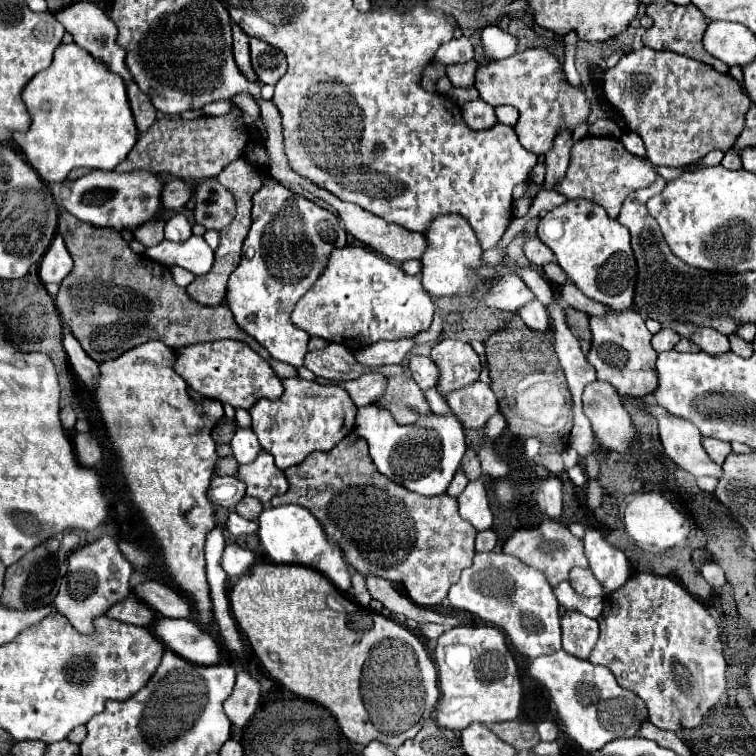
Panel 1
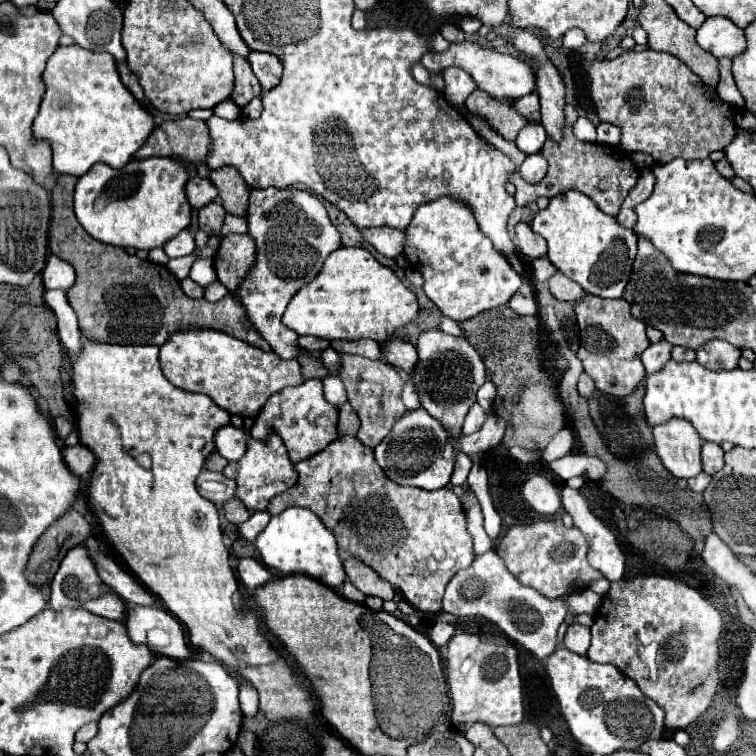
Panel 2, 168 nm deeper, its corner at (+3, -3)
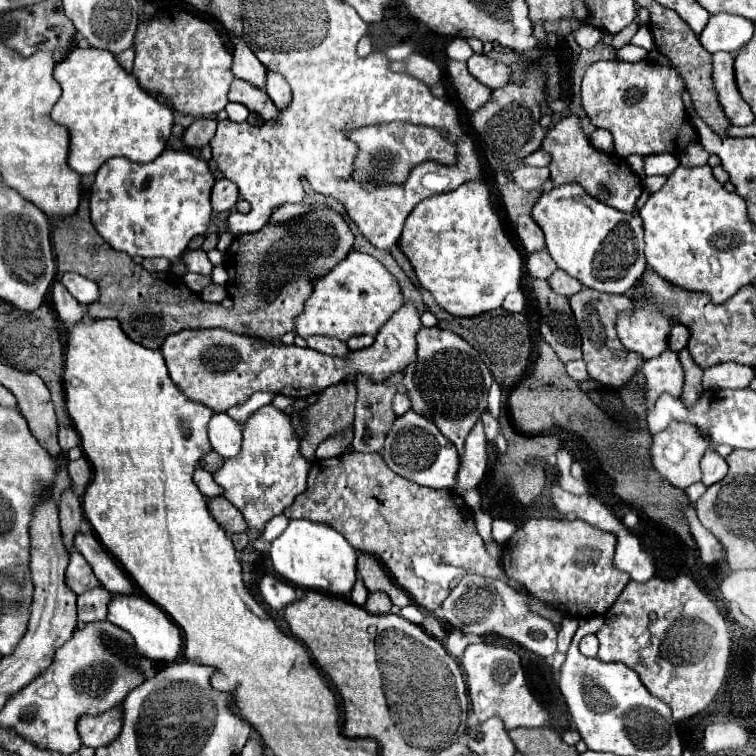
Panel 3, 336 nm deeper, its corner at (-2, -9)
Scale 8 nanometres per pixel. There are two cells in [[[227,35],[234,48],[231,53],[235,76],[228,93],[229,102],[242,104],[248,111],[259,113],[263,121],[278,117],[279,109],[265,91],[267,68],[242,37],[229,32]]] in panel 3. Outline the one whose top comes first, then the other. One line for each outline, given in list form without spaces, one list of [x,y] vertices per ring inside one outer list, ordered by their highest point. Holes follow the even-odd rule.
[[[229,32],[227,35],[230,36],[234,48],[234,52],[231,53],[233,55],[232,71],[235,78],[247,80],[250,85],[265,90],[267,68],[258,60],[242,37]]]
[[[235,78],[228,93],[229,102],[242,104],[248,111],[259,113],[263,121],[278,117],[279,109],[265,90],[250,85],[247,80]]]

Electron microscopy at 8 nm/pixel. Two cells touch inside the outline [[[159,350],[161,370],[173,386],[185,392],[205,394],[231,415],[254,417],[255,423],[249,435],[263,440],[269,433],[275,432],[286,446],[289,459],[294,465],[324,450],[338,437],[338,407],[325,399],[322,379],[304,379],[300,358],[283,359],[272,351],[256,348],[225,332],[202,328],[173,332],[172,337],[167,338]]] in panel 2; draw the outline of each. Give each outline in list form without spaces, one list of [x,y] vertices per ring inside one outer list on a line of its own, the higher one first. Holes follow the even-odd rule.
[[[212,329],[173,332],[159,347],[159,360],[165,378],[185,392],[205,394],[231,415],[256,417],[273,394],[304,381],[300,358],[280,358],[230,334]]]
[[[304,379],[295,387],[287,387],[269,397],[249,435],[263,440],[269,433],[275,432],[286,446],[289,459],[295,465],[309,455],[324,450],[337,439],[338,407],[330,404],[323,395],[322,379]]]

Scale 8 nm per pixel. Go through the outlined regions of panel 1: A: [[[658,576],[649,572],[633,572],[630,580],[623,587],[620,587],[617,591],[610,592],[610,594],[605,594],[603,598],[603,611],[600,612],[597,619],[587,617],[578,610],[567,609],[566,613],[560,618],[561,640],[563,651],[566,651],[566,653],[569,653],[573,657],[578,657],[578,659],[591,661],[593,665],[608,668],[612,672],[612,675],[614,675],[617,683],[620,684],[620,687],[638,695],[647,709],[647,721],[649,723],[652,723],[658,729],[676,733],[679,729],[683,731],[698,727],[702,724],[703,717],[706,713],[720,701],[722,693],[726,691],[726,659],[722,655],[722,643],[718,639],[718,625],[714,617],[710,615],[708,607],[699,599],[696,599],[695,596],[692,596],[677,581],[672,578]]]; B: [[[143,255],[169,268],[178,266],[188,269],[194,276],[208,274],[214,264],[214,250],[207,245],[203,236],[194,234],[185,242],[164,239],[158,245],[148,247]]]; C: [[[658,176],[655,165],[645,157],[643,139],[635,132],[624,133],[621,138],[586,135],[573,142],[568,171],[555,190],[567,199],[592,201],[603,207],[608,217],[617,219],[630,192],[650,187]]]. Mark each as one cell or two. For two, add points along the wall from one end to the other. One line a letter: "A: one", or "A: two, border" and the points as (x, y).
A: two, border (597, 619), (598, 637), (588, 655), (588, 659)
B: one
C: two, border (620, 138), (619, 140), (628, 151), (644, 157)

